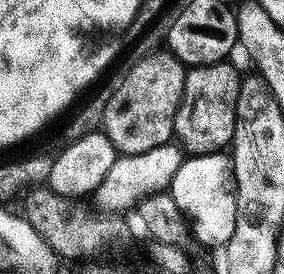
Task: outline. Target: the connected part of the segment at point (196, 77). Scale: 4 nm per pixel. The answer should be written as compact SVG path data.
M230 60L218 61L212 65L193 65L187 69L185 87L181 95L181 103L175 116L175 137L178 144L188 154L217 153L226 150L234 135L235 116L237 115L237 99L241 82L241 73L231 66Z

